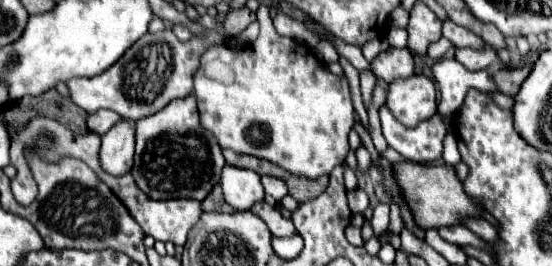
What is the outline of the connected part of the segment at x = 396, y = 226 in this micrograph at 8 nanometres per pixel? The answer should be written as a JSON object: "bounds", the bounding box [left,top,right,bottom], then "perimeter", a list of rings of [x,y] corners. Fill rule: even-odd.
{"bounds":[389,204,403,236],"perimeter":[[[391,204],[391,224],[389,224],[389,232],[399,236],[401,230],[403,230],[403,222],[401,222],[401,216],[399,216],[399,208],[395,204]]]}

